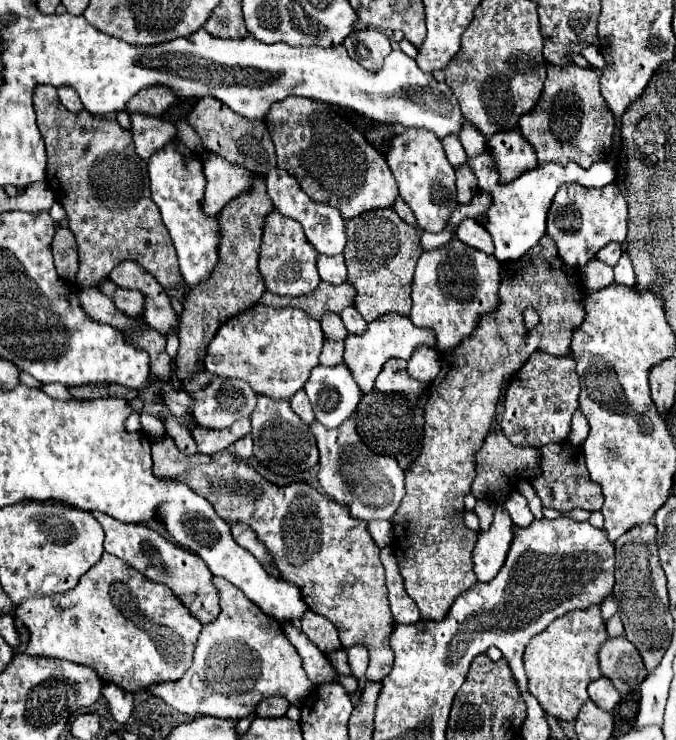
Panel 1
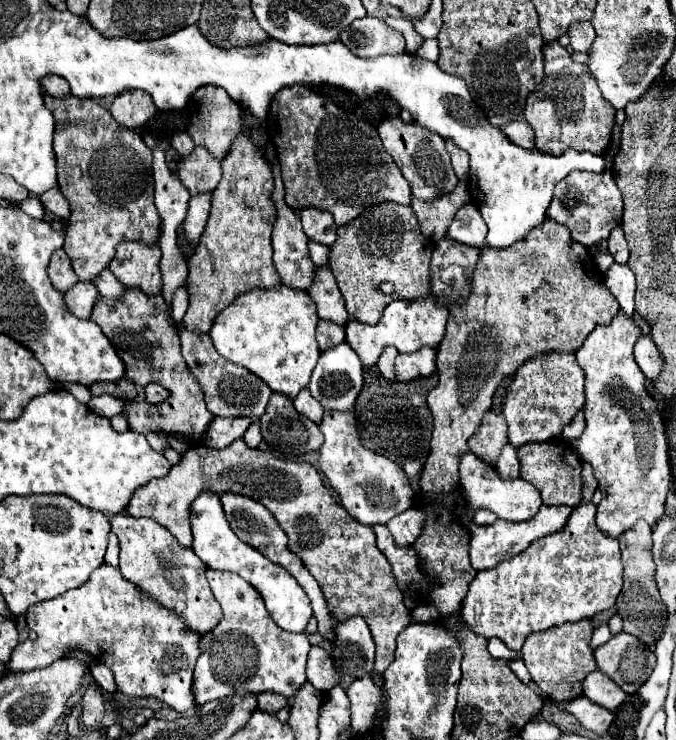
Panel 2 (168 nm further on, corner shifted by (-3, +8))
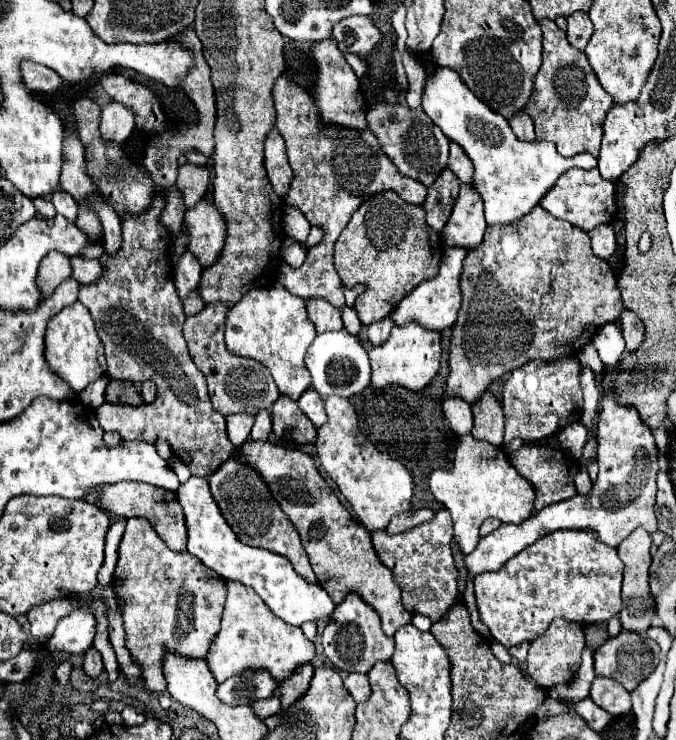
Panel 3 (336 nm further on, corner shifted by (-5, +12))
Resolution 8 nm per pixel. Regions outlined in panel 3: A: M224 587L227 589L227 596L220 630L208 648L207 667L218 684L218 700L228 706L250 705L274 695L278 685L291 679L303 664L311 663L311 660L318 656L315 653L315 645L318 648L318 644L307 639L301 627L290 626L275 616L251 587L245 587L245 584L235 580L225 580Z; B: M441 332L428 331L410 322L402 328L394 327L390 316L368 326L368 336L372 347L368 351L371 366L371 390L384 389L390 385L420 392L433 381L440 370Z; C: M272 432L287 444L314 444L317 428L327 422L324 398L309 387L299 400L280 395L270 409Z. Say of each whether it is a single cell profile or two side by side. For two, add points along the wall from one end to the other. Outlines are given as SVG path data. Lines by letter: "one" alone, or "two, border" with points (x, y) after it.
A: two, border (218, 685), (225, 679), (237, 676), (246, 670), (264, 670), (277, 685)
B: two, border (394, 327), (389, 332), (386, 340), (374, 347)
C: two, border (296, 400), (298, 407), (316, 428)

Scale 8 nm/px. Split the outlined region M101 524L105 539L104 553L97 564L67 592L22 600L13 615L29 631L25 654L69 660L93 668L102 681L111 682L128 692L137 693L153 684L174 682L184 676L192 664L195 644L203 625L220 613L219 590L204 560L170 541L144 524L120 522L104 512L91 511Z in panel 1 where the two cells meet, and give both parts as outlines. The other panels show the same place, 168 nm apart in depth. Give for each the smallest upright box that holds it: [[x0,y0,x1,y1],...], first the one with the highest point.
[[91,511,221,625],[13,551,203,693]]

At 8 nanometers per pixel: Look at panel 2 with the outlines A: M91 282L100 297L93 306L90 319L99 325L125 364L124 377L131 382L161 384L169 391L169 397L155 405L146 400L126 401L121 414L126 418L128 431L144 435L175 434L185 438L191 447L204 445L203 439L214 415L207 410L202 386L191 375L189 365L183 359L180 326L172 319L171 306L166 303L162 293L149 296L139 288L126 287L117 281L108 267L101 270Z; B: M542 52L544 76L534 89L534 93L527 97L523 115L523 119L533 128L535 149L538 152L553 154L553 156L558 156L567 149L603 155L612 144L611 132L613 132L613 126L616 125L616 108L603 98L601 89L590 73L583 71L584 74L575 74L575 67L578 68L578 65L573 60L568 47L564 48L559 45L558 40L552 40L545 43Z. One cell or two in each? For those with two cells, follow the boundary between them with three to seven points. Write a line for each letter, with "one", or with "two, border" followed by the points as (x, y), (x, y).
A: two, border (126, 287), (117, 298), (100, 297)
B: one

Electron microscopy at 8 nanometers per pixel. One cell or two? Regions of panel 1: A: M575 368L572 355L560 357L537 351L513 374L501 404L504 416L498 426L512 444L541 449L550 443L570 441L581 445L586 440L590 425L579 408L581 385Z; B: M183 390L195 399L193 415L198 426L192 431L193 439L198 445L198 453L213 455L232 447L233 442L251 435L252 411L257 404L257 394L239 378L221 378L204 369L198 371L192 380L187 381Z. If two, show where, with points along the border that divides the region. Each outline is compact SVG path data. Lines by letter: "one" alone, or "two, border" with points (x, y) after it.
A: two, border (578, 406), (570, 418), (567, 440)
B: two, border (248, 417), (239, 418), (221, 429), (198, 425)

